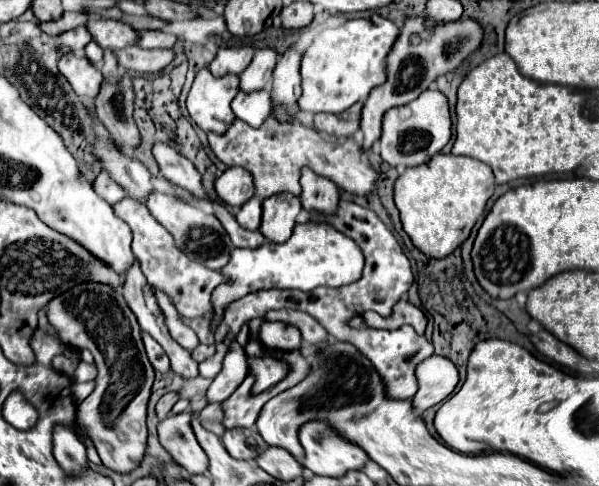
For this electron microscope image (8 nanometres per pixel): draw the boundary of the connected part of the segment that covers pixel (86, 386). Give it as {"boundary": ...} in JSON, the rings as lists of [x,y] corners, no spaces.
{"boundary":[[[89,381],[89,383],[75,383],[75,387],[73,387],[73,397],[75,397],[75,401],[81,403],[81,401],[93,391],[93,387],[95,387],[95,381]]]}

